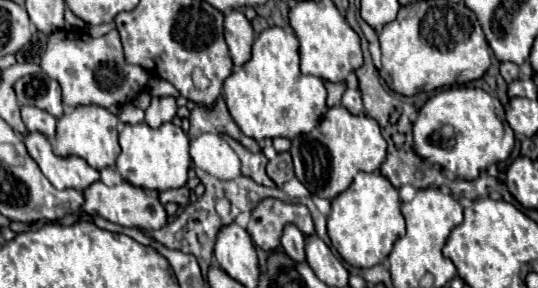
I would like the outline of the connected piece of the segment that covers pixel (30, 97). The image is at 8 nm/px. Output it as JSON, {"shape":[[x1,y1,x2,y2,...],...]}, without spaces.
{"shape":[[44,72,18,80,16,96,18,96,20,104,42,108,56,118,60,118,64,114,62,98,60,98,60,84,52,78,48,78]]}

